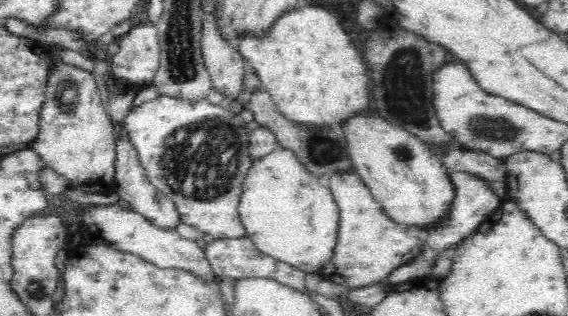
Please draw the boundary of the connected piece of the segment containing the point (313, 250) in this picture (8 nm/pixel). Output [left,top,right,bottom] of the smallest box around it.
[238,144,339,273]

